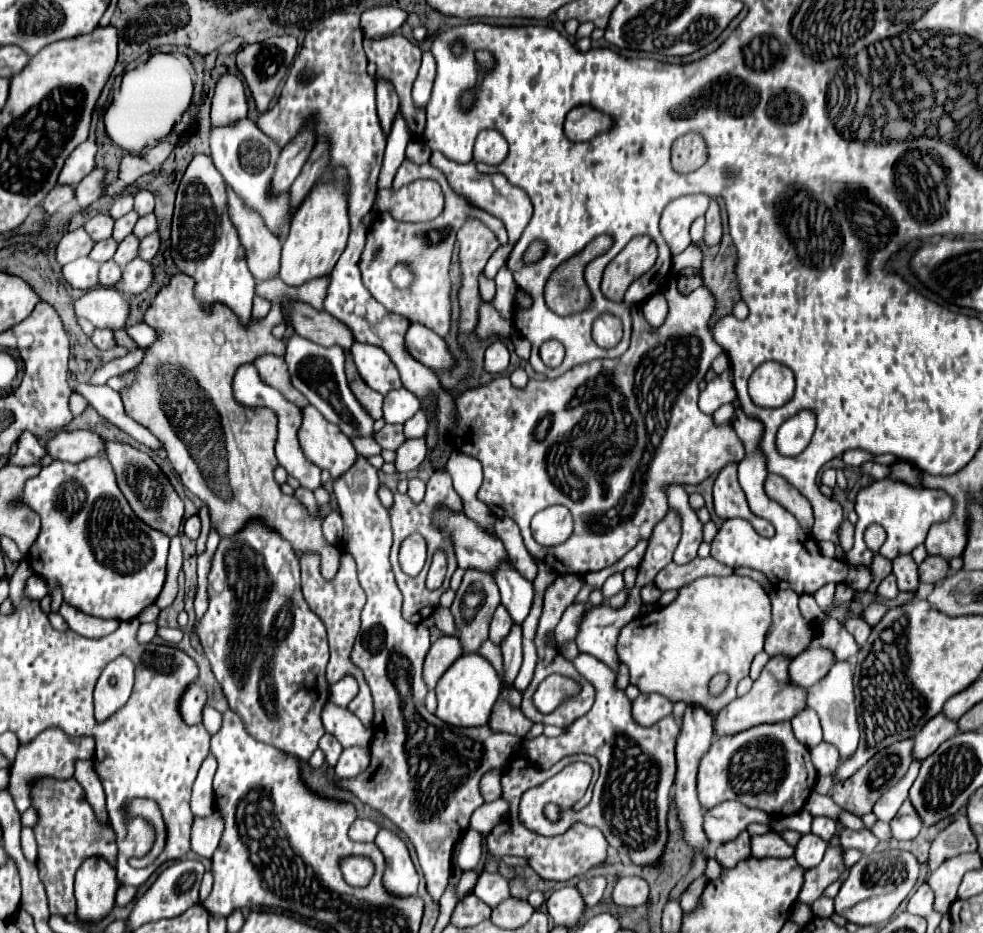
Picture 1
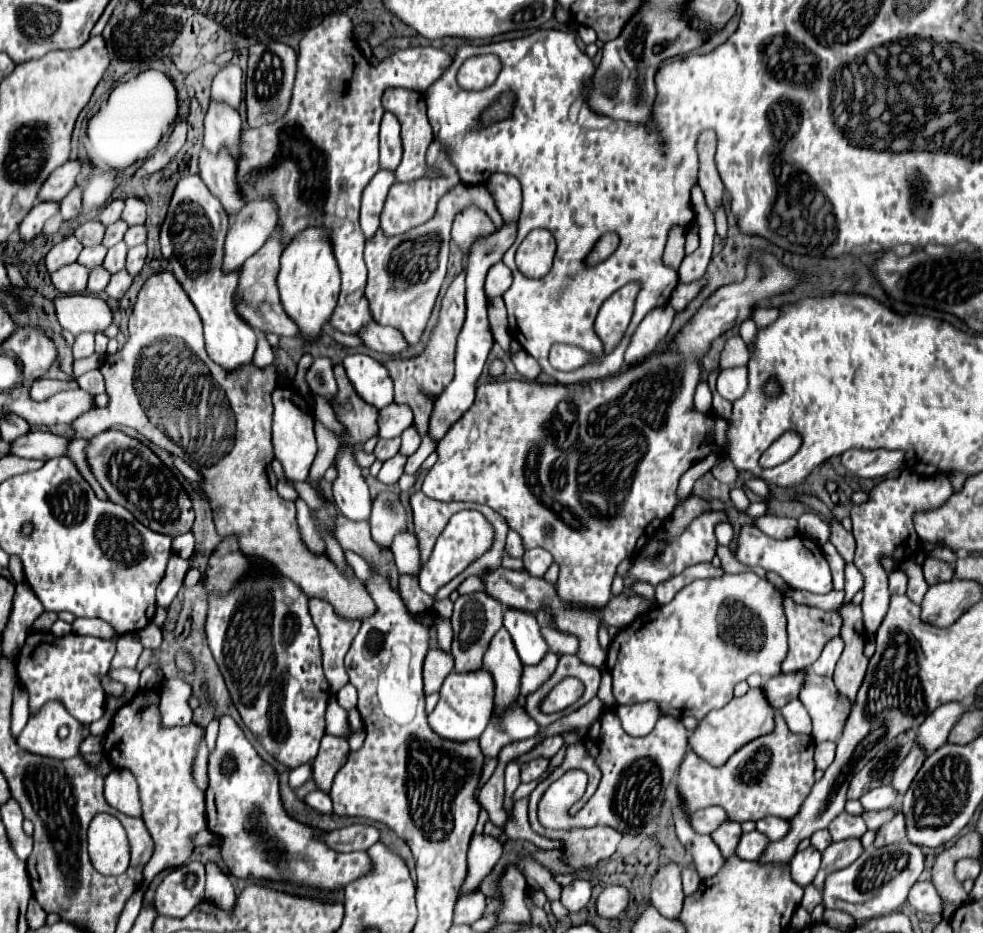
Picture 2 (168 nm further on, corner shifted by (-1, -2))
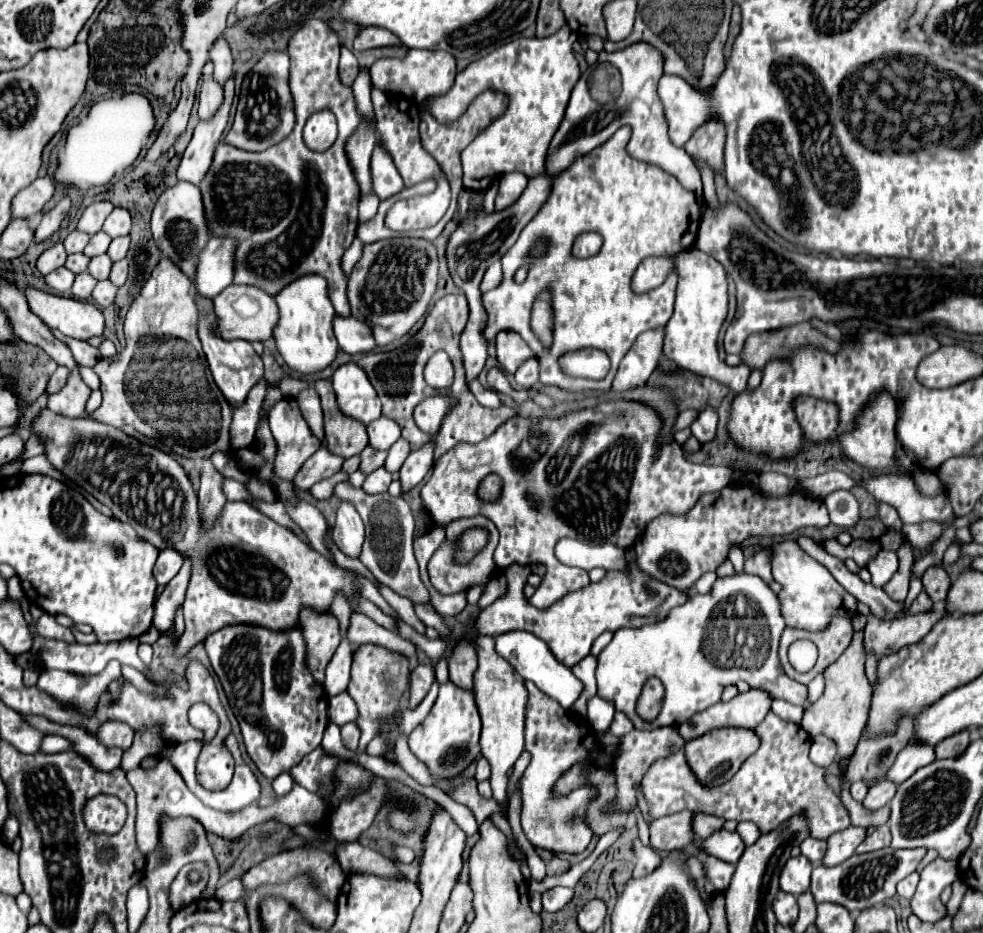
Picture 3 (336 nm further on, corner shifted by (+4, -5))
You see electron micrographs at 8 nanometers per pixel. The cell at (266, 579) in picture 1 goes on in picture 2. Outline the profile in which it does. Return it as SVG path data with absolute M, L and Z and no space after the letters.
M269 570L251 572L235 590L209 600L207 642L225 678L235 708L245 726L261 746L283 766L297 768L317 756L319 740L325 734L325 704L329 702L329 684L321 668L319 634L309 614L309 600L285 576Z

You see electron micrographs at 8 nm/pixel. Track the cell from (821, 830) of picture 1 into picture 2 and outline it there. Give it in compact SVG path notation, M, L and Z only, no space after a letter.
M817 830L817 832L811 836L811 846L817 848L819 852L823 852L829 844L831 844L831 834L829 834L829 830Z

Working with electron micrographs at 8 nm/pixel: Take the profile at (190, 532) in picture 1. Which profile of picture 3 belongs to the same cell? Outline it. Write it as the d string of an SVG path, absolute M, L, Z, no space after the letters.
M166 547L160 551L156 567L154 567L154 577L160 585L166 585L182 567L184 557L180 551L176 551L174 547Z

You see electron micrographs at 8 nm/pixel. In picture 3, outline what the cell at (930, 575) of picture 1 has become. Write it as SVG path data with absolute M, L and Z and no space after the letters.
M934 565L934 567L928 567L922 575L922 583L924 583L924 591L930 595L930 599L940 605L944 603L946 595L948 595L948 589L952 585L952 579L950 575L944 571L942 565Z

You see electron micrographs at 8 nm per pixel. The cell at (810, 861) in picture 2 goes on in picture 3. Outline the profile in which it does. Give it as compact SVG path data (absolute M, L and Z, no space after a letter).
M804 855L788 859L780 875L780 889L796 897L806 893L810 889L810 873L812 873L812 863L804 859Z

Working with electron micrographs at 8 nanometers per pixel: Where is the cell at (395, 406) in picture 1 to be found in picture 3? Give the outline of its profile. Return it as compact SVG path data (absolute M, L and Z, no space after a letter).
M382 415L382 417L374 419L372 423L368 423L368 437L370 437L370 445L374 449L386 451L400 437L400 427L396 421Z

